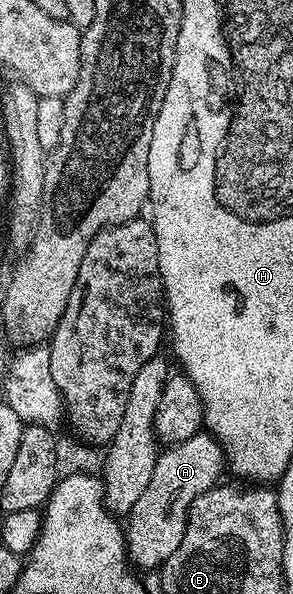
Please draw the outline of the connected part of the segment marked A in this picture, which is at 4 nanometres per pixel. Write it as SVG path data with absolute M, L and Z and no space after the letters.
M200 432L189 440L168 445L160 453L145 492L125 515L127 561L136 571L155 572L167 563L169 556L177 552L181 536L185 536L187 513L193 500L220 485L225 459L223 454L213 454L213 439L210 432Z

